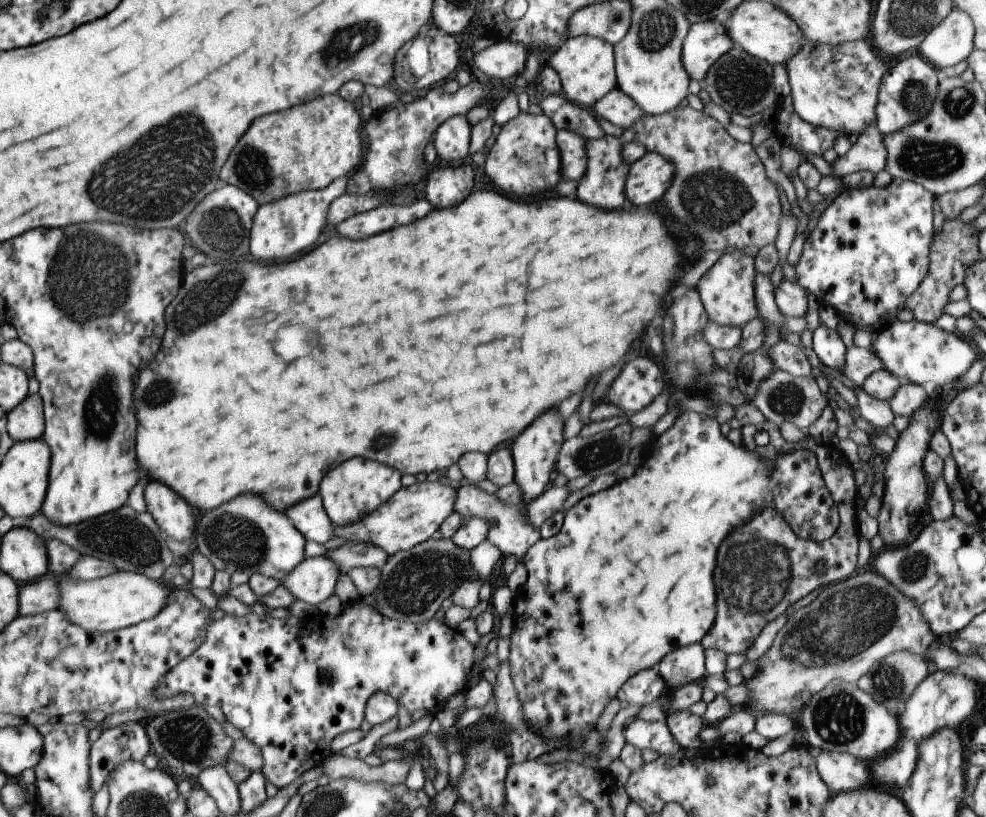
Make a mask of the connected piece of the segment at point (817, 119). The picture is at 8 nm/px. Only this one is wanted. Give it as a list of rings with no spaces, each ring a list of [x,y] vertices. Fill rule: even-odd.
[[[862,40],[838,46],[807,41],[784,66],[795,114],[813,126],[833,129],[851,139],[874,123],[879,87],[891,68]]]

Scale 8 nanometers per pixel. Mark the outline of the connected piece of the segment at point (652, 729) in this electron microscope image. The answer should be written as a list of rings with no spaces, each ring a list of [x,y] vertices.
[[[633,718],[625,726],[624,737],[626,743],[634,746],[638,751],[654,750],[658,755],[671,756],[681,750],[674,740],[667,722],[646,722]]]

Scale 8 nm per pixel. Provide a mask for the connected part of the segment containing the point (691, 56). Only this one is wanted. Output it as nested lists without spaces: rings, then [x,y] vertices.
[[[710,20],[691,24],[683,42],[681,58],[687,76],[699,82],[704,80],[712,64],[733,46],[723,22]]]

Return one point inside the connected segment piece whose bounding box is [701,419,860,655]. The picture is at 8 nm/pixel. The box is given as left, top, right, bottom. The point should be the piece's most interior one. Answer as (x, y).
(763, 572)

